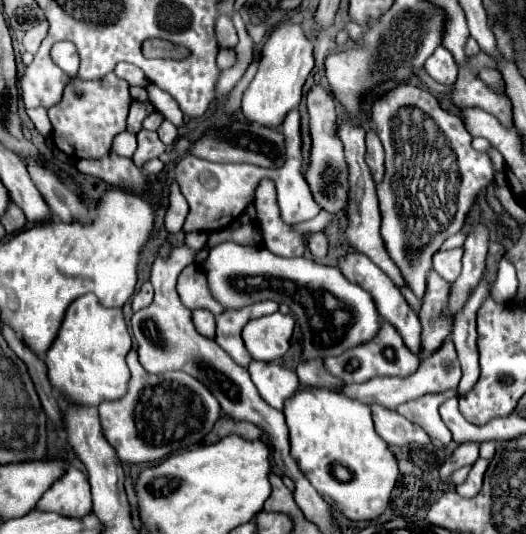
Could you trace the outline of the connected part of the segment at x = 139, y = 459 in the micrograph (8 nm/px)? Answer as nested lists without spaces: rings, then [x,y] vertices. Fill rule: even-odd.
[[[137,350],[127,354],[131,370],[129,392],[119,400],[99,404],[101,426],[109,444],[117,450],[121,462],[149,464],[167,458],[169,454],[201,444],[221,416],[217,398],[205,384],[185,372],[149,374],[137,360]]]

